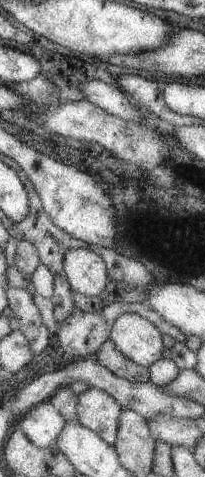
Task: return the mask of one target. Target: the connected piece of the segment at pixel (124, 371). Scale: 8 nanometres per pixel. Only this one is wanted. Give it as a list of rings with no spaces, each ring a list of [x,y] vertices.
[[[107,340],[105,345],[97,353],[98,362],[109,368],[116,376],[131,380],[135,383],[149,383],[151,372],[149,367],[136,364],[119,350],[117,344],[112,340]]]

